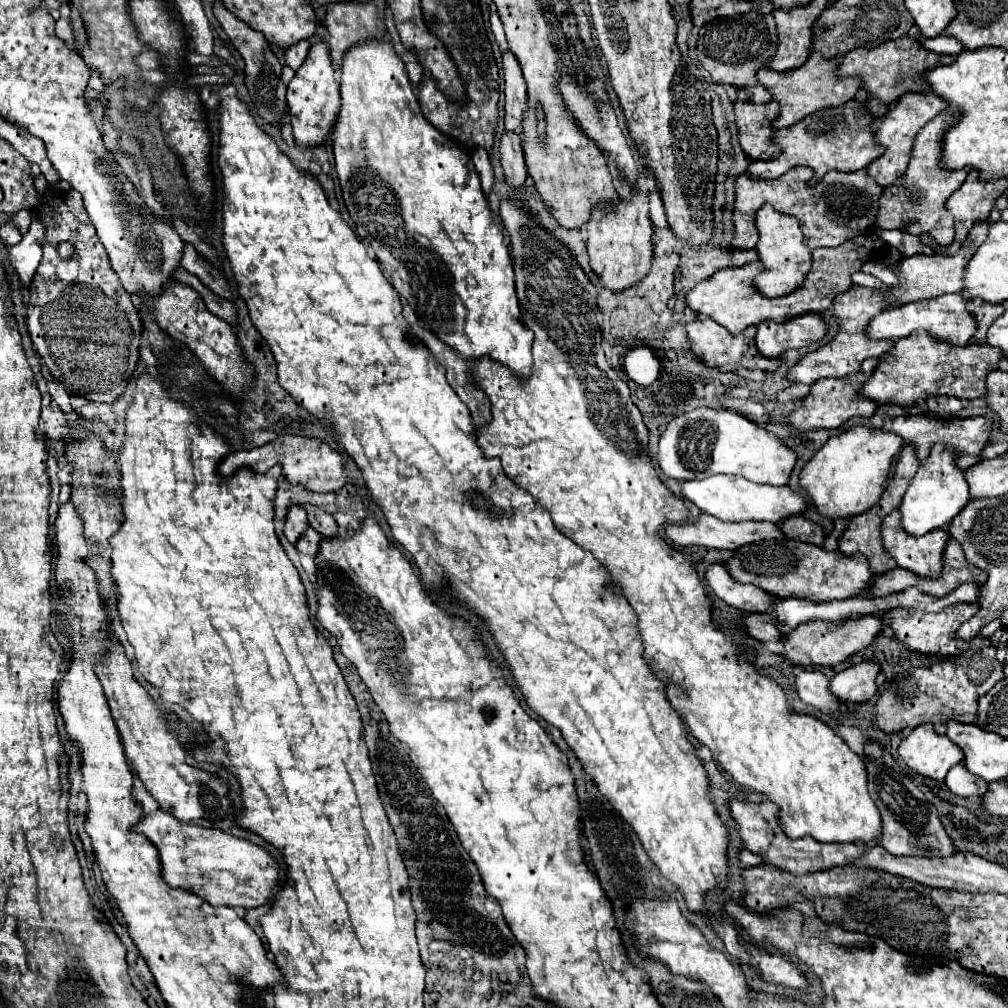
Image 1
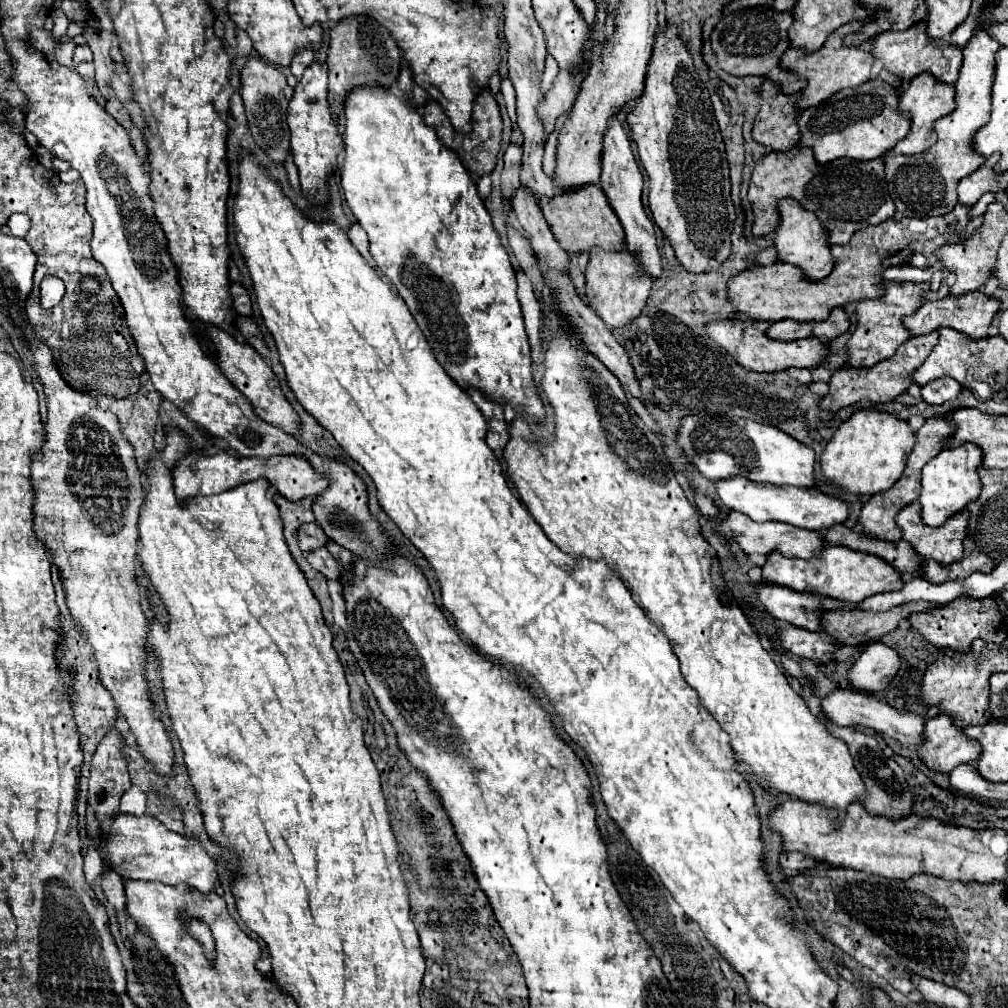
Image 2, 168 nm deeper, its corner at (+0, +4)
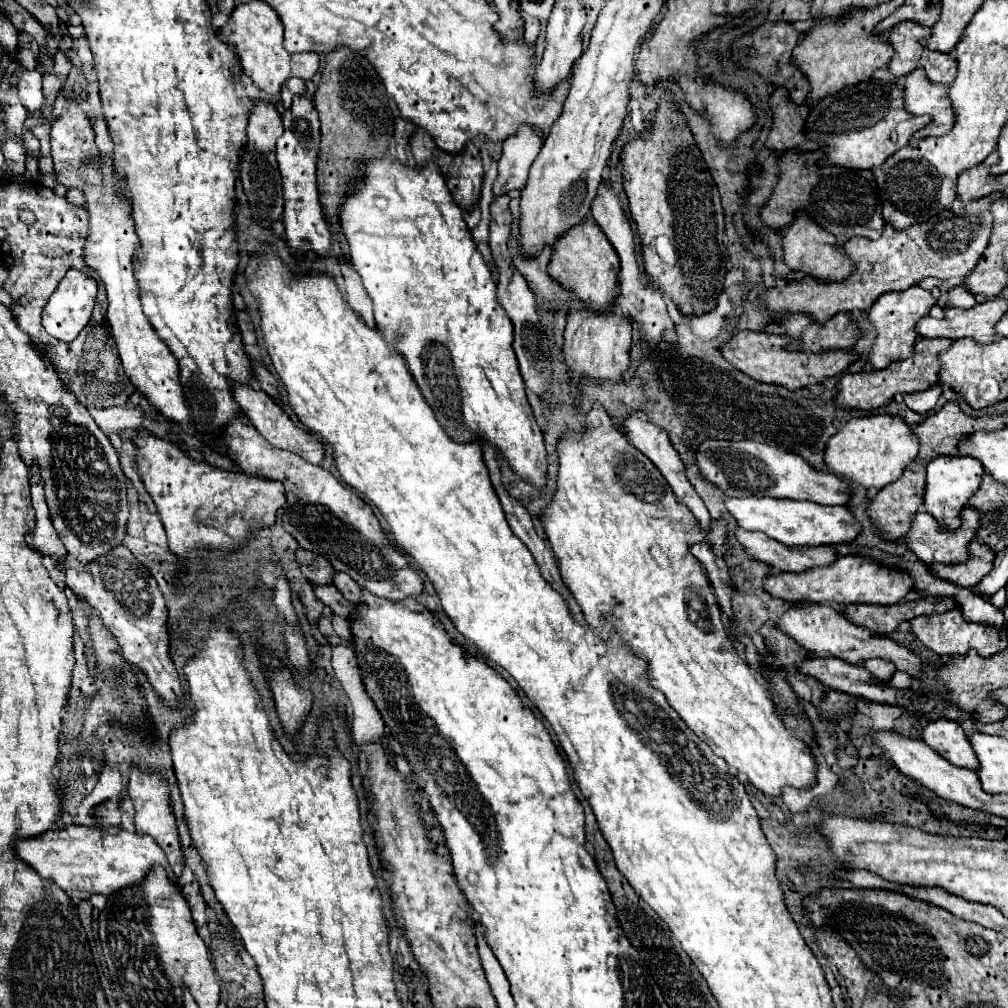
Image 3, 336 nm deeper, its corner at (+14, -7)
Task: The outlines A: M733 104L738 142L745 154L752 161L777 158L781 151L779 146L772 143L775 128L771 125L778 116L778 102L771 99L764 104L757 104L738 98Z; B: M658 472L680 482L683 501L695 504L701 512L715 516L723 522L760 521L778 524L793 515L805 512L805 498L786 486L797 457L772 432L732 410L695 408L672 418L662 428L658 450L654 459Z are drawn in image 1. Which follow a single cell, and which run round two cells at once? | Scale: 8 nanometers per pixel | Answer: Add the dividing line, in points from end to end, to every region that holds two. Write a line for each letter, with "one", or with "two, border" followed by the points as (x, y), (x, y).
A: one
B: two, border (680, 481), (693, 478), (702, 479), (713, 474), (735, 474), (755, 483), (785, 485)

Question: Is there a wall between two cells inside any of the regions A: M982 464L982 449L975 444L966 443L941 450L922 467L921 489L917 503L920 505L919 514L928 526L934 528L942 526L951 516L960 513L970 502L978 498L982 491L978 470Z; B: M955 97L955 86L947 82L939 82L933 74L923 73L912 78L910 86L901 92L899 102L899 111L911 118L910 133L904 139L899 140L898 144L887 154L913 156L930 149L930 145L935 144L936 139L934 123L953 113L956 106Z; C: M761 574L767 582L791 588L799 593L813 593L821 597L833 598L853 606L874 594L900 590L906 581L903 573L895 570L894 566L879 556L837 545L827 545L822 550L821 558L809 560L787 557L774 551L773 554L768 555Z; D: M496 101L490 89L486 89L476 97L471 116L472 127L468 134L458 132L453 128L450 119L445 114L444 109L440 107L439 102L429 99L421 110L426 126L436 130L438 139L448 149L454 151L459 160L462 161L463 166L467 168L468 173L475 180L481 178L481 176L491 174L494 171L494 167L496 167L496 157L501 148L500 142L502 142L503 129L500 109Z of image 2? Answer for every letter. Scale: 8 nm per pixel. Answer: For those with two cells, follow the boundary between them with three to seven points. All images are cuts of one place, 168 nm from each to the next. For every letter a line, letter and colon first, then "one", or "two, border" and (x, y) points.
A: one
B: one
C: one
D: one

